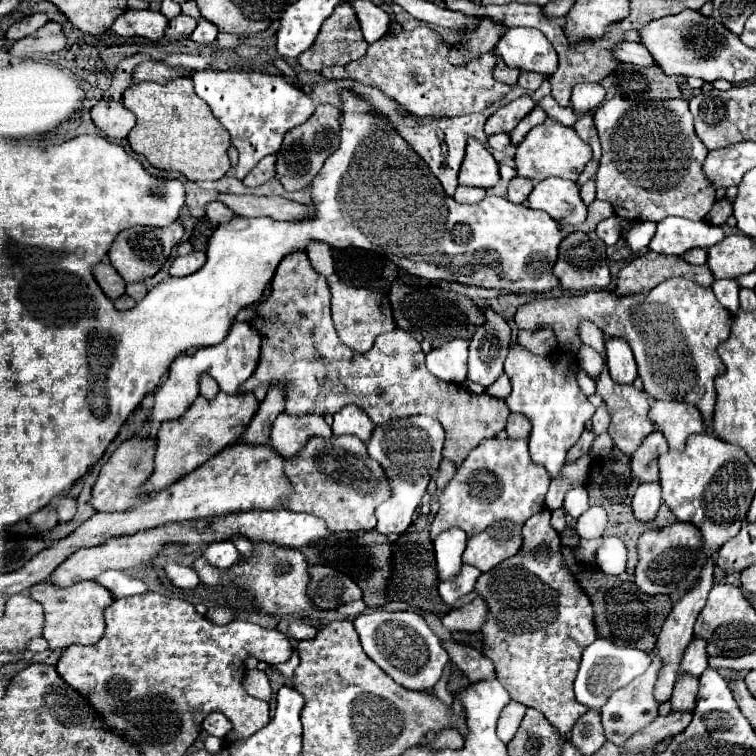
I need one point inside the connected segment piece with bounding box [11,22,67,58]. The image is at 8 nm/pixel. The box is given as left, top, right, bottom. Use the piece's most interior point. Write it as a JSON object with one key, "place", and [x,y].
{"place":[50,38]}

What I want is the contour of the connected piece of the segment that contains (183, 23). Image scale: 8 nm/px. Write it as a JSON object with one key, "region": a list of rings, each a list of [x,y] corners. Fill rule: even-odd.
{"region":[[[179,14],[177,18],[173,18],[165,30],[165,38],[183,38],[183,36],[191,36],[191,32],[195,30],[197,20],[185,14]]]}

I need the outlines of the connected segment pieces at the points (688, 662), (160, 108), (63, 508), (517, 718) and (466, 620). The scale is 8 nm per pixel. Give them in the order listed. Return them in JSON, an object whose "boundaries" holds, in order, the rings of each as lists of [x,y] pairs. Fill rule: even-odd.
{"boundaries":[[[[693,638],[685,650],[685,656],[683,656],[683,662],[681,662],[681,668],[679,672],[687,672],[687,674],[693,674],[693,676],[701,676],[701,672],[707,668],[707,644],[703,638]]],[[[177,78],[169,84],[157,84],[157,82],[139,82],[125,90],[123,104],[137,116],[135,128],[129,132],[127,140],[131,148],[137,154],[143,154],[155,168],[169,170],[169,172],[181,172],[189,180],[219,180],[227,174],[231,168],[229,162],[229,134],[225,128],[215,120],[211,114],[211,108],[195,94],[193,80],[191,78]]],[[[63,496],[57,504],[57,514],[59,514],[59,522],[69,522],[77,512],[77,500],[73,496]]],[[[509,700],[509,704],[503,708],[499,724],[497,724],[497,736],[507,744],[511,740],[511,736],[517,732],[523,716],[525,716],[527,706],[519,704],[515,700]]],[[[477,596],[471,604],[451,610],[443,616],[443,626],[447,630],[463,630],[463,632],[479,632],[481,626],[485,624],[485,616],[489,610],[485,610],[485,600]]]]}

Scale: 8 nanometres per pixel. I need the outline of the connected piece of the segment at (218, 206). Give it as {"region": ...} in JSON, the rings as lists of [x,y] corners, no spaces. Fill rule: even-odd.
{"region":[[[209,202],[207,206],[205,206],[205,216],[209,218],[209,220],[213,220],[213,222],[229,222],[235,214],[229,210],[229,208],[225,208],[225,204],[221,204],[221,202]]]}

